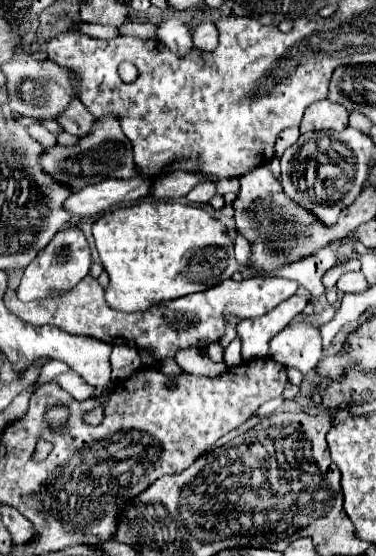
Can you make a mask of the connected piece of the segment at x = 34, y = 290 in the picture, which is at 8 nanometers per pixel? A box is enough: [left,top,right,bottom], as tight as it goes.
[18,227,90,301]

